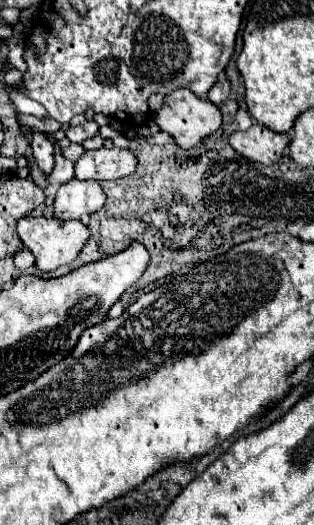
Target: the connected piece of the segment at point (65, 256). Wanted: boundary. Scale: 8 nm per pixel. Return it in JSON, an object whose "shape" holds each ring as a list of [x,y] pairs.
{"shape":[[[26,216],[26,218],[20,218],[20,222],[18,222],[18,234],[20,234],[24,246],[28,246],[32,250],[32,254],[36,256],[36,266],[42,272],[50,272],[58,266],[70,264],[80,254],[80,250],[84,248],[84,244],[90,238],[90,228],[86,224],[82,224],[80,220]]]}

